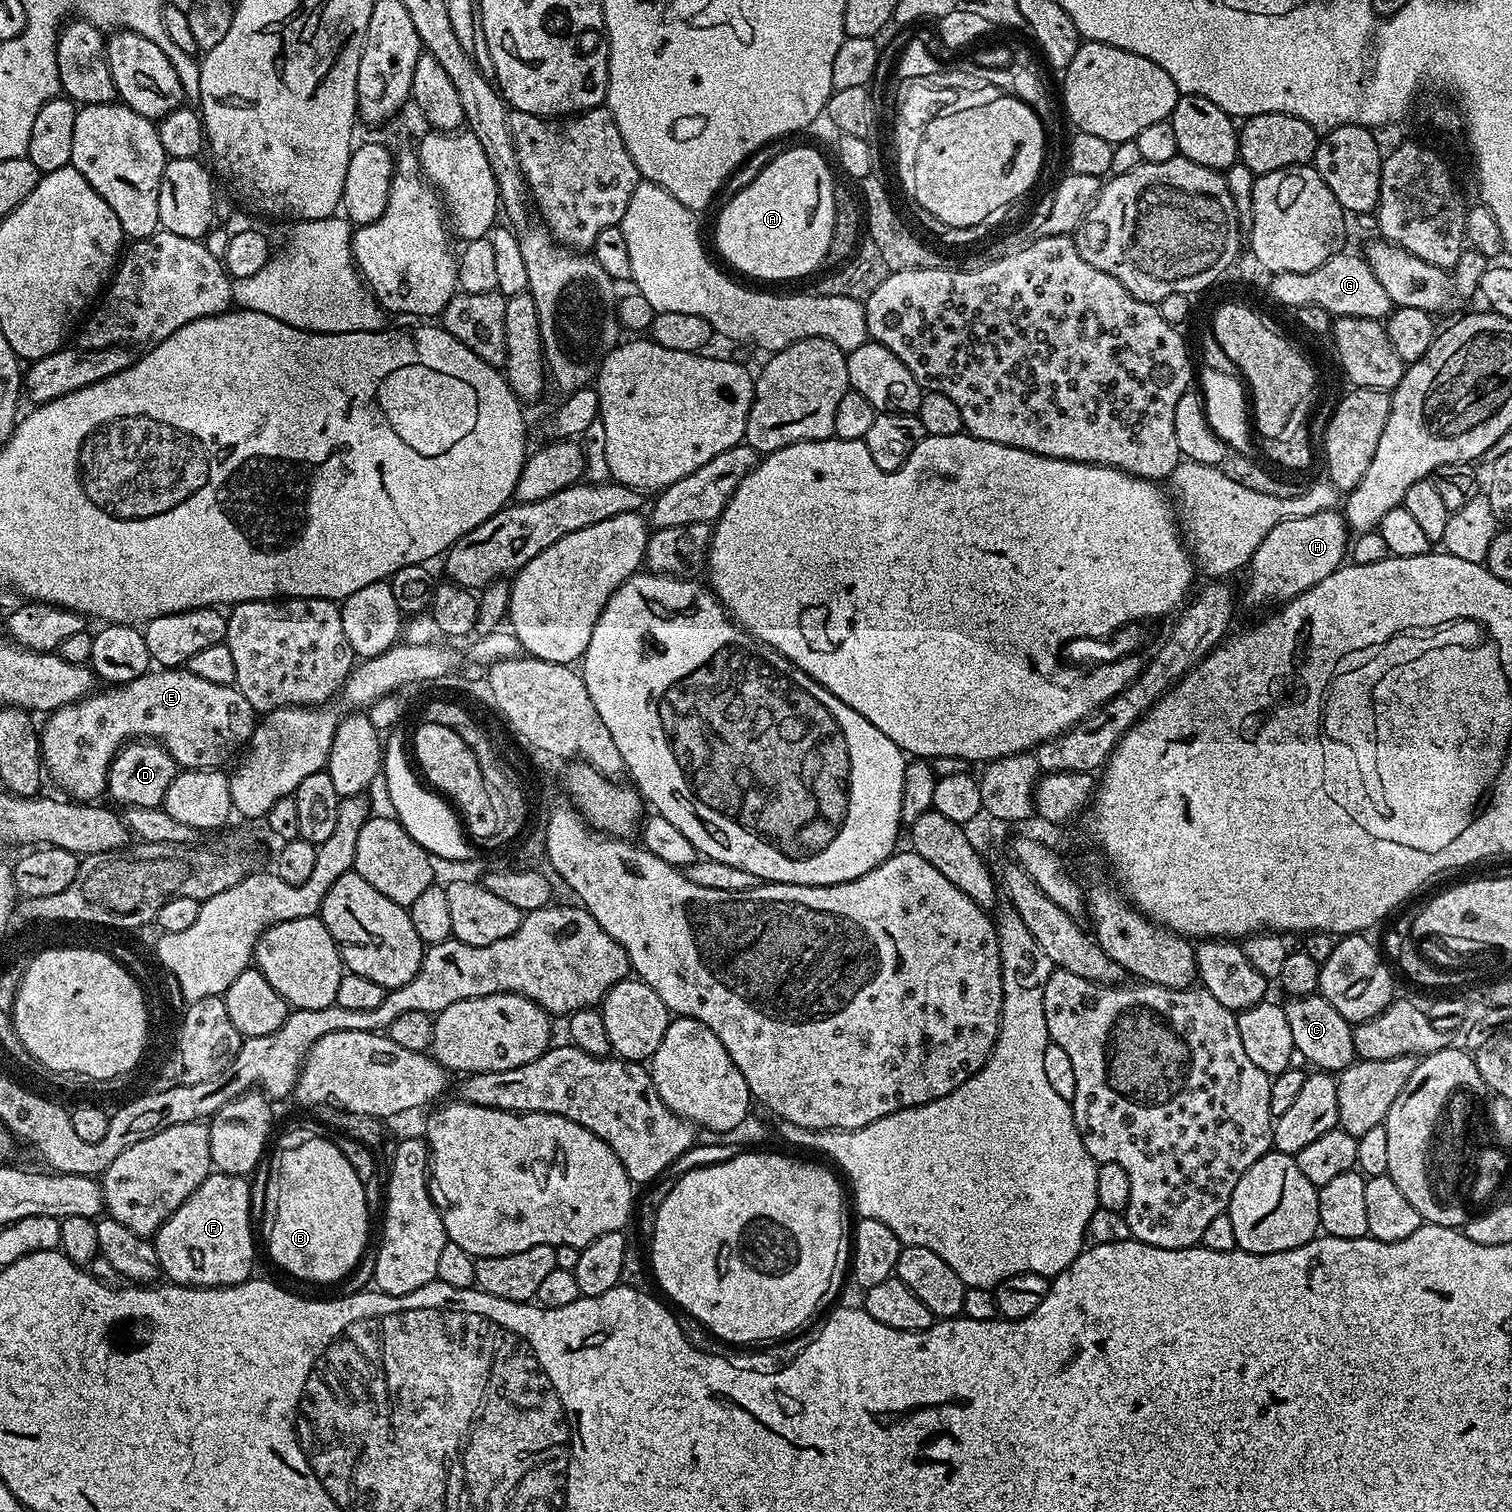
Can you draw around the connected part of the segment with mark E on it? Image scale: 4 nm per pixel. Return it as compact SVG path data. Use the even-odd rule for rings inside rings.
M183 667L150 670L142 678L129 684L109 687L108 692L93 691L92 695L70 706L57 708L39 729L40 759L47 775L61 788L65 797L76 802L96 802L105 795L108 786L108 768L126 742L137 738L161 744L176 759L181 769L220 768L247 745L252 731L258 727L258 713L242 698L235 686L218 686L205 682L198 674L190 674Z

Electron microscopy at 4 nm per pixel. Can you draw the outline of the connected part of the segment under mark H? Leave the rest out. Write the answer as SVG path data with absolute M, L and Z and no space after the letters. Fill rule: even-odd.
M1339 511L1319 512L1306 518L1294 518L1278 522L1266 538L1254 550L1248 561L1248 589L1244 600L1254 607L1263 604L1276 604L1294 599L1298 594L1318 586L1322 578L1330 578L1345 563L1346 553L1350 548L1350 529L1348 521Z

